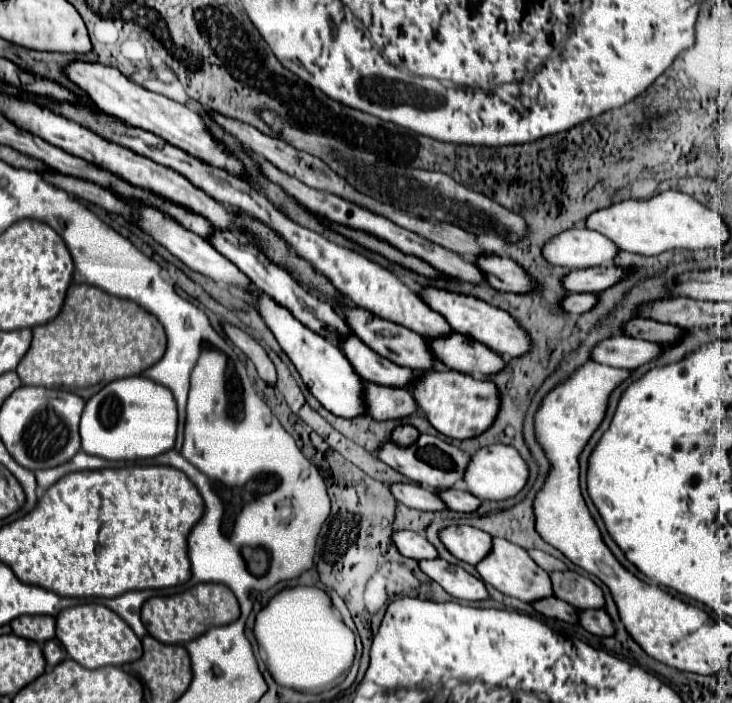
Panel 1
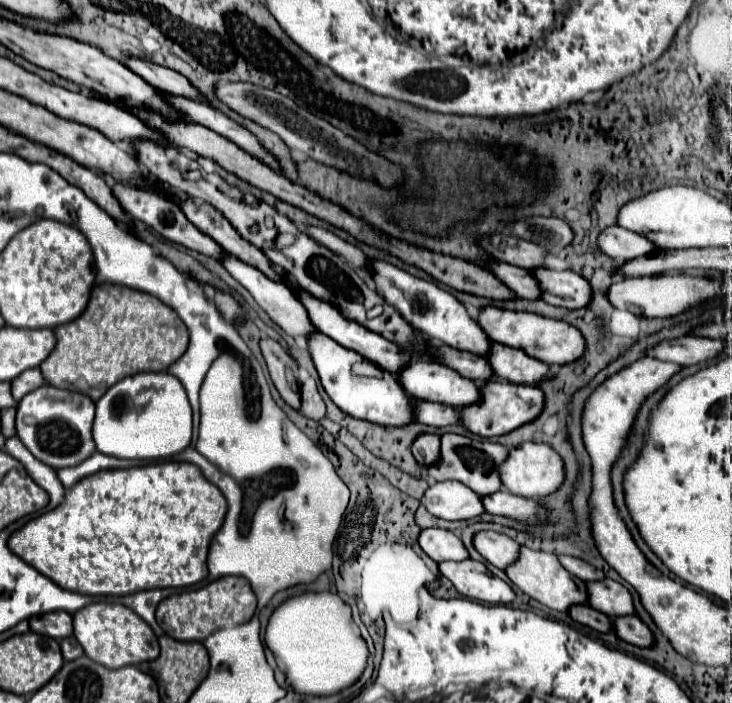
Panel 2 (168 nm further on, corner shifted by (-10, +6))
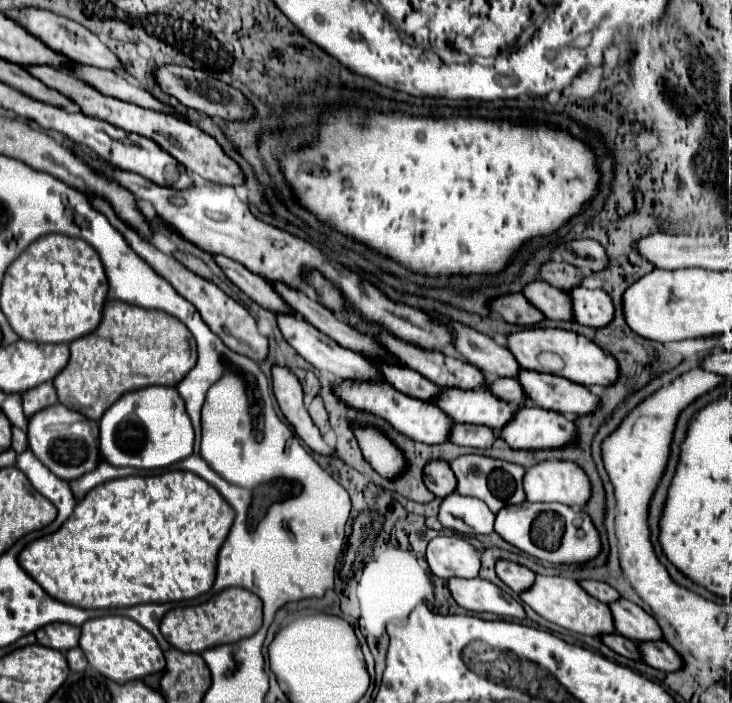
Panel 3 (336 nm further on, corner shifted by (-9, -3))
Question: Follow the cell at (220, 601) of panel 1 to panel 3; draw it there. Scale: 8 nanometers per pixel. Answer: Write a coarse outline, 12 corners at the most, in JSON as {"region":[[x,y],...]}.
{"region":[[226,588],[200,606],[172,608],[160,630],[200,654],[262,626],[262,600]]}

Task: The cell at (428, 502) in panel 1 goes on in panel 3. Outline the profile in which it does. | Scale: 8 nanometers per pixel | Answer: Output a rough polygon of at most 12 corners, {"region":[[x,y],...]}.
{"region":[[456,492],[438,520],[458,534],[490,534],[494,514],[478,498]]}

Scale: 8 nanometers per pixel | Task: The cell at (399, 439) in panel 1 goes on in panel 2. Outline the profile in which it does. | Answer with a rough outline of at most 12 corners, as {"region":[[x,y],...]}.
{"region":[[417,435],[411,451],[421,467],[439,459],[439,435]]}

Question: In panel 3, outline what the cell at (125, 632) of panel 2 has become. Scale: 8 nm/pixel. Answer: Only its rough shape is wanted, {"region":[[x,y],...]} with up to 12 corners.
{"region":[[138,622],[82,626],[90,666],[114,682],[162,672],[162,648]]}

